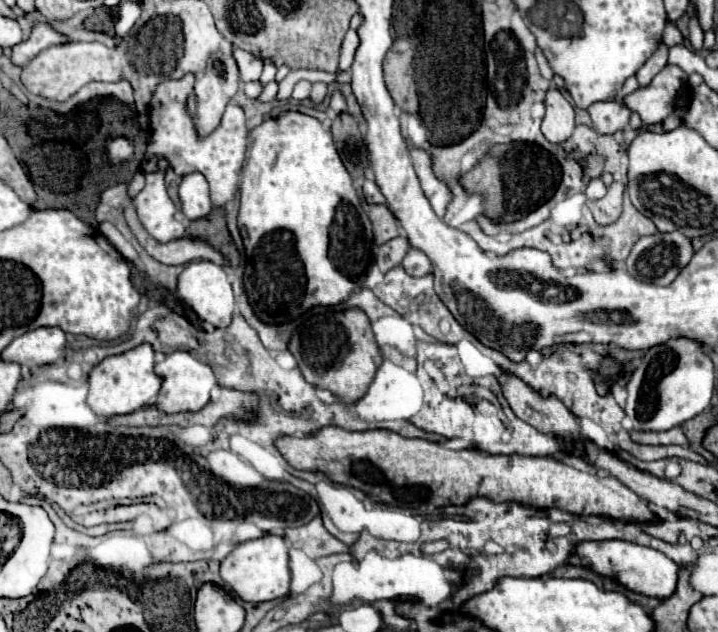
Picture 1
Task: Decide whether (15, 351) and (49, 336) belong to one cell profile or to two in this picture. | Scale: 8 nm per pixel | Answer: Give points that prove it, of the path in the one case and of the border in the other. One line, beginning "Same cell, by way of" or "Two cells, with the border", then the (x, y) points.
Same cell, by way of (35, 352)

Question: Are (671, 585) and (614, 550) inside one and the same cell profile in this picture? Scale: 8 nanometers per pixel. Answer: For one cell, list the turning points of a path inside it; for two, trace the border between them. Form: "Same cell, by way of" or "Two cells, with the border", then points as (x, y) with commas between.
Same cell, by way of (641, 563)

